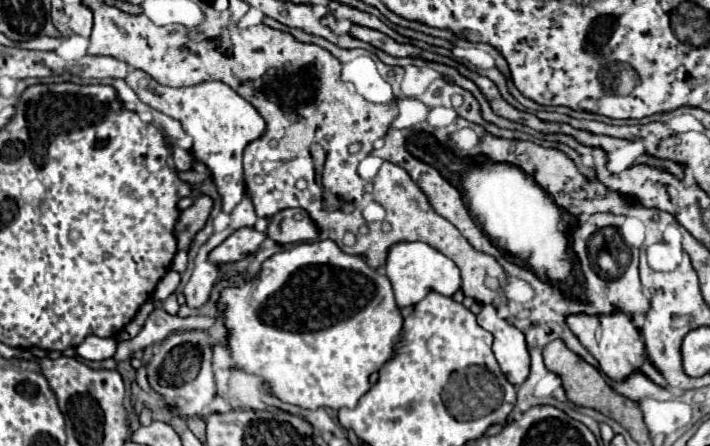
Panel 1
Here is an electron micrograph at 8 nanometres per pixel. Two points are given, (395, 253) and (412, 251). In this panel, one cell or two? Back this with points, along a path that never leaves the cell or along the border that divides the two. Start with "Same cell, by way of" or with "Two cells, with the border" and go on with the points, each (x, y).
Same cell, by way of (405, 260)

